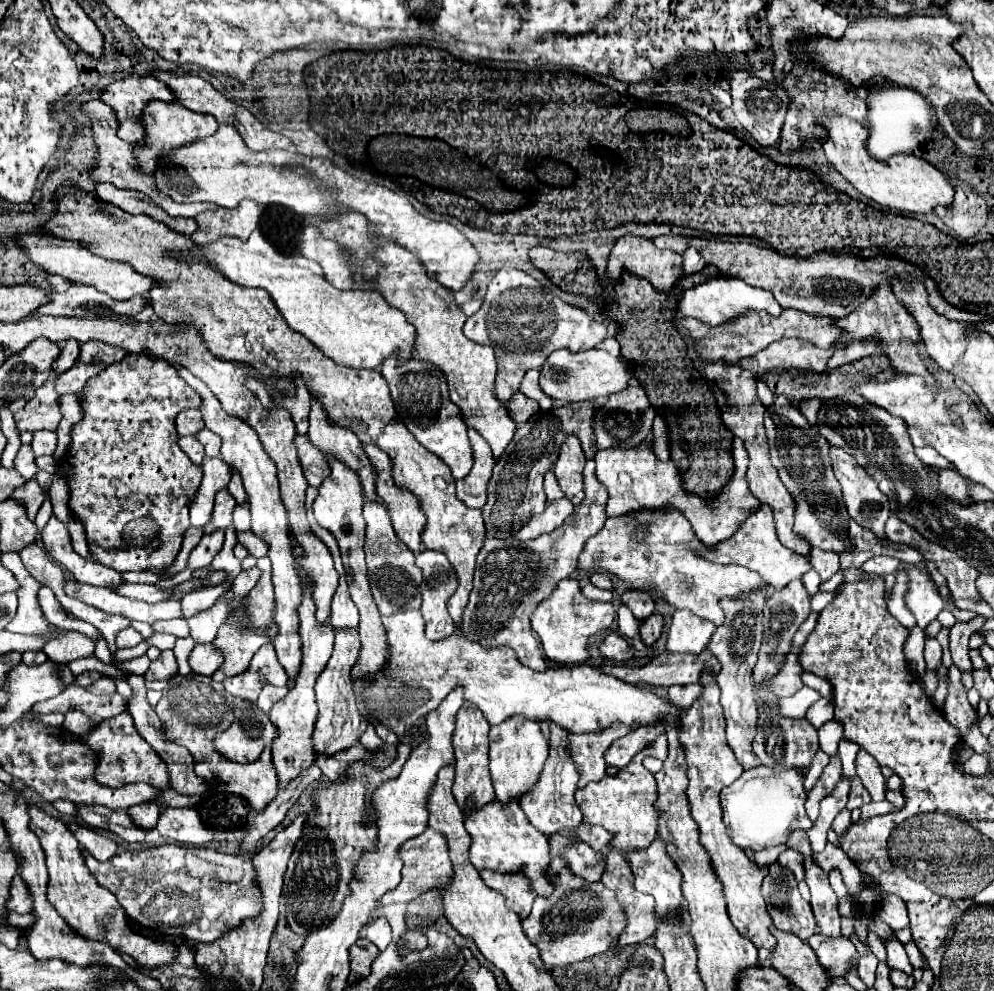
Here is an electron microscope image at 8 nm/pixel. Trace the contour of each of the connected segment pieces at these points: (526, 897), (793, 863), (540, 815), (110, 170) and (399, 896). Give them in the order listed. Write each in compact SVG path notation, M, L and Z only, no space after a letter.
M485 869L483 881L505 897L507 909L515 911L521 919L529 915L533 899L537 895L535 891L531 891L531 881L523 877L523 873L497 873L497 871Z
M783 851L783 853L779 855L777 863L783 865L783 867L787 867L787 869L791 869L791 871L795 873L795 879L797 879L797 881L803 879L803 859L801 859L795 851Z
M547 719L551 735L549 735L549 757L545 761L545 767L539 775L539 781L533 789L529 789L527 793L523 793L523 797L519 797L519 805L523 809L523 813L527 815L527 819L547 837L559 829L565 827L575 827L581 823L583 815L579 811L579 805L575 803L575 791L577 791L577 783L579 783L579 769L575 765L575 761L571 759L569 753L569 733L559 727L555 721Z
M87 101L81 105L81 113L85 113L91 119L91 133L93 133L93 141L97 147L97 165L89 171L89 177L93 181L105 181L115 185L117 189L133 189L139 193L145 193L147 197L151 197L151 201L155 201L163 211L167 211L167 215L171 217L195 217L197 213L205 211L205 209L215 209L215 205L207 205L207 203L173 203L169 197L163 197L163 193L159 193L155 189L155 181L151 181L151 175L145 175L139 171L137 161L131 153L131 143L121 141L115 133L117 129L117 121L113 117L113 113L107 109L107 105L103 105L103 101Z
M425 829L419 837L413 837L409 839L401 851L399 851L399 857L403 859L403 879L399 883L397 889L393 889L393 893L387 893L383 895L381 899L381 905L387 905L387 903L399 903L399 901L411 901L411 899L417 899L419 895L423 895L425 891L429 889L439 889L439 887L447 887L451 877L453 877L453 865L451 865L451 859L449 859L449 847L447 847L447 841L445 841L445 835L435 831L435 829Z

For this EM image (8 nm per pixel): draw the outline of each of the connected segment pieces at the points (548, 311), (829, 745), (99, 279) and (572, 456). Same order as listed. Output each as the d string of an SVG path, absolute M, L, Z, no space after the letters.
M501 269L489 283L489 291L483 299L481 309L465 321L465 335L471 341L479 341L481 345L495 345L495 357L497 357L495 397L501 401L505 401L505 397L509 397L519 387L523 375L529 369L541 369L545 359L553 351L557 351L557 349L569 349L571 353L589 351L589 349L597 347L599 341L603 341L605 337L615 337L615 333L617 333L617 327L613 321L599 323L599 321L591 319L583 309L571 307L569 303L561 301L549 285L535 281L533 277L529 277L527 273L523 273L519 269Z
M833 721L825 723L819 729L819 743L821 743L821 751L831 755L837 755L837 739L843 739L843 731L839 729L839 725L835 725Z
M37 237L37 243L31 243L31 255L29 259L43 267L47 273L55 273L61 275L67 281L73 283L83 283L83 285L93 285L99 291L105 291L109 297L117 299L117 301L125 301L133 295L143 295L145 299L149 299L149 289L155 287L157 283L151 277L139 275L137 271L131 269L131 265L127 263L119 263L119 261L107 261L99 255L93 255L91 251L79 247L79 243L75 241L59 241L59 239L51 239L51 237Z
M569 435L565 439L565 443L561 445L561 453L559 453L559 459L557 459L553 471L555 471L561 491L573 505L579 505L585 497L583 467L585 467L585 453L581 449L581 443L575 435Z

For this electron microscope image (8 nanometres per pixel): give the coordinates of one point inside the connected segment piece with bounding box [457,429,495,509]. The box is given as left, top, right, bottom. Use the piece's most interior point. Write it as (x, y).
(471, 490)

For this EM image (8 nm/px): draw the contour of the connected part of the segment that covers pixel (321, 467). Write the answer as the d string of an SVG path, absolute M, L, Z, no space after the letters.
M297 435L295 445L297 445L297 451L299 451L299 461L301 461L301 467L303 467L303 475L307 477L309 485L319 487L323 477L327 477L327 473L329 473L327 465L323 463L321 451L315 445L311 445L307 435Z

